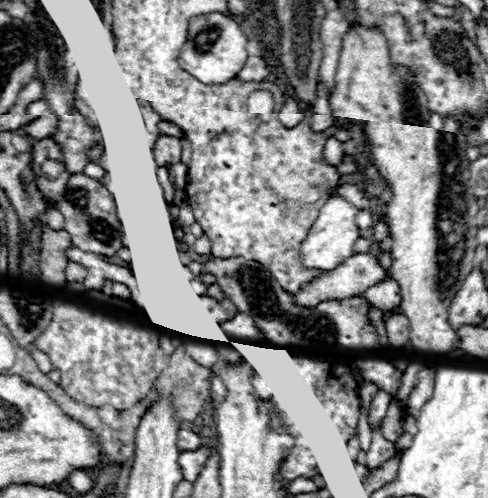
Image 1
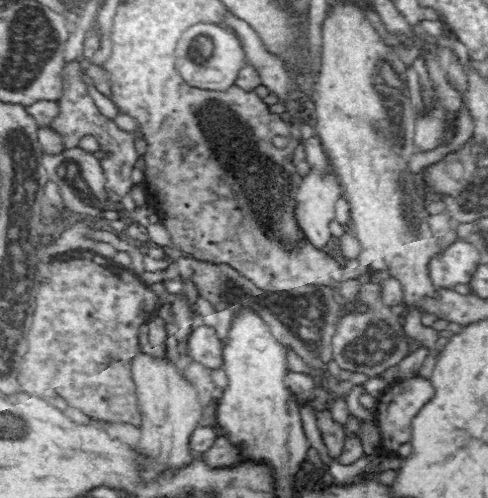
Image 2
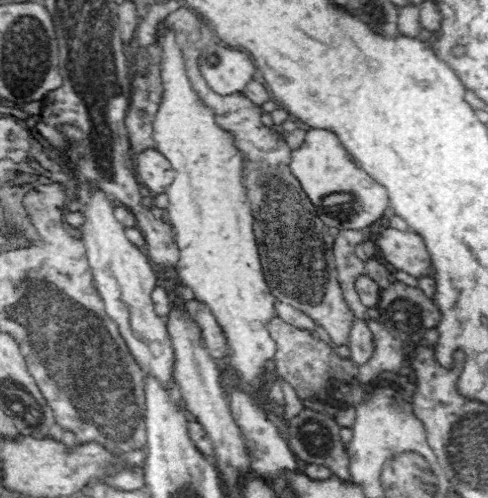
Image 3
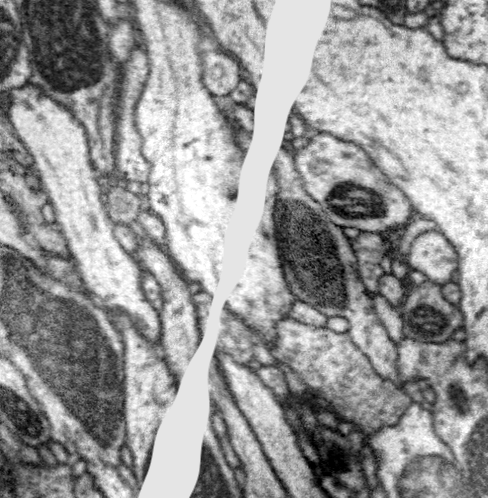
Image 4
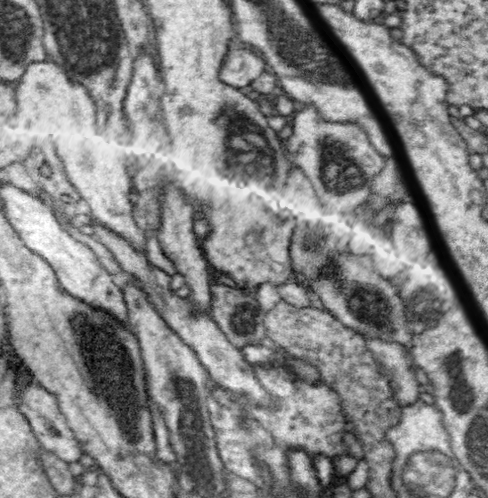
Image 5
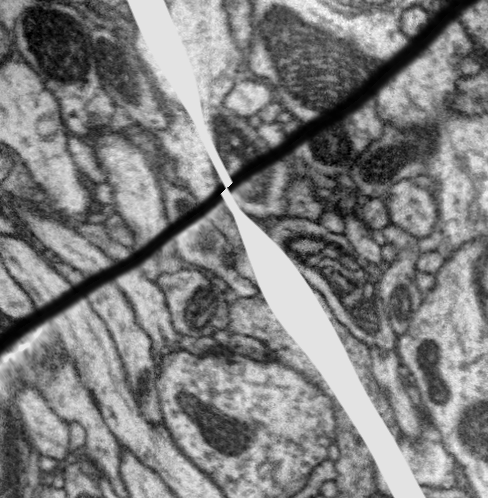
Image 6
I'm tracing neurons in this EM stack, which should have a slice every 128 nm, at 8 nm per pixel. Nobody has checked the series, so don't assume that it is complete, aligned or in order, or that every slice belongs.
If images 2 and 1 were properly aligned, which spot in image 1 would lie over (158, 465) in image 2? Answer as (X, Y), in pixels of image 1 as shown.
(151, 460)

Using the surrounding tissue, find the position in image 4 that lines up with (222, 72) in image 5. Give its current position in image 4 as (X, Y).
(205, 83)

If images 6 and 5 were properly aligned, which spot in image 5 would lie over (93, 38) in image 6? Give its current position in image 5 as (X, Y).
(114, 7)

